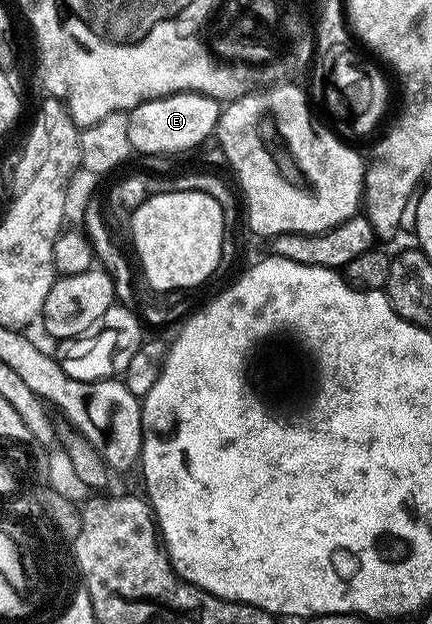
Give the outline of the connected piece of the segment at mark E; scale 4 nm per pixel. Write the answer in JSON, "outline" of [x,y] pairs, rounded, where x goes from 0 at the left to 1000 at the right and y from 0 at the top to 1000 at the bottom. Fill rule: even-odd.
{"outline":[[[426,146],[412,152],[389,152],[375,159],[352,159],[326,165],[296,179],[294,215],[303,218],[303,232],[315,247],[326,248],[410,248],[417,242],[456,239],[481,215],[500,212],[502,189],[512,186],[514,167],[477,152],[454,152],[440,146]]]}

